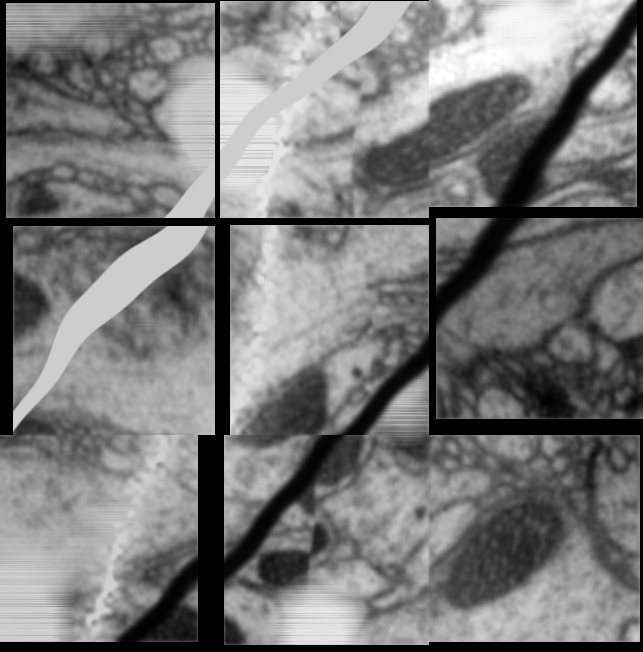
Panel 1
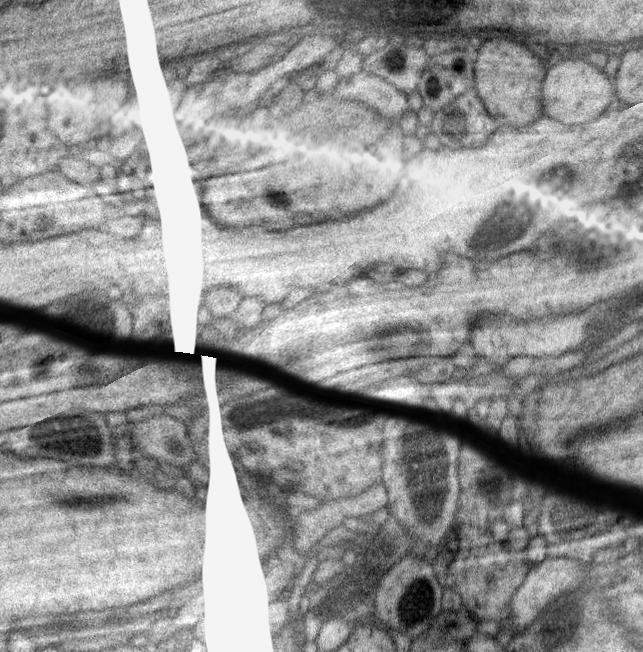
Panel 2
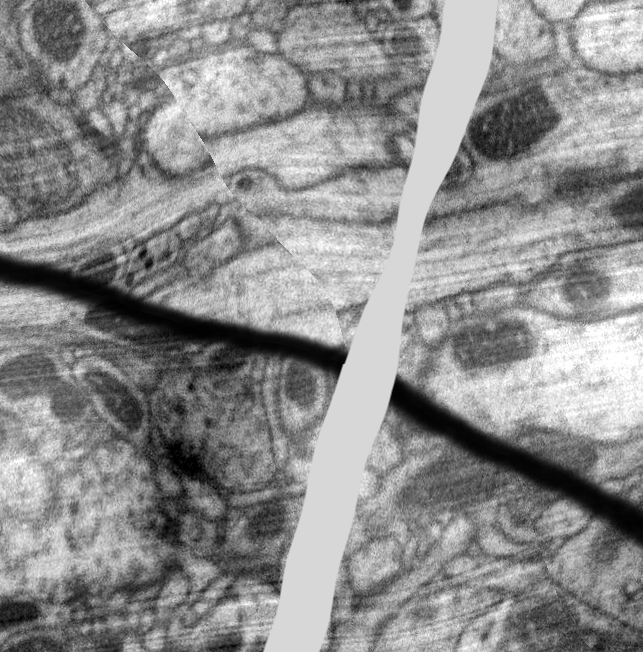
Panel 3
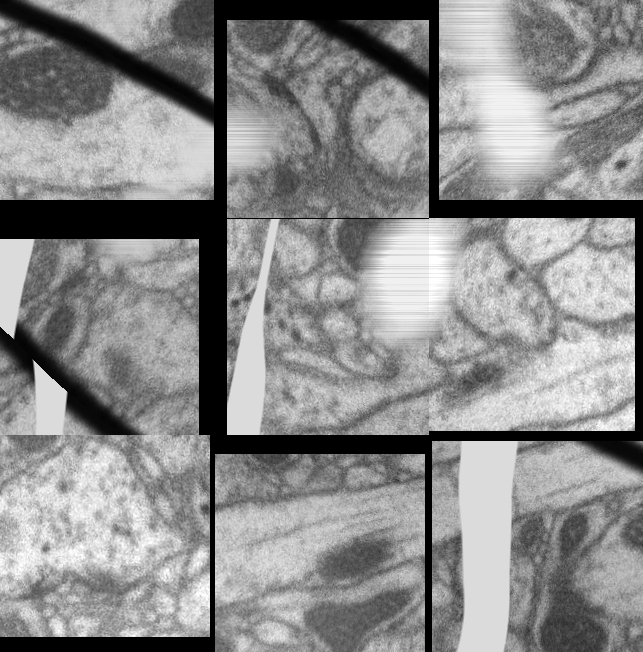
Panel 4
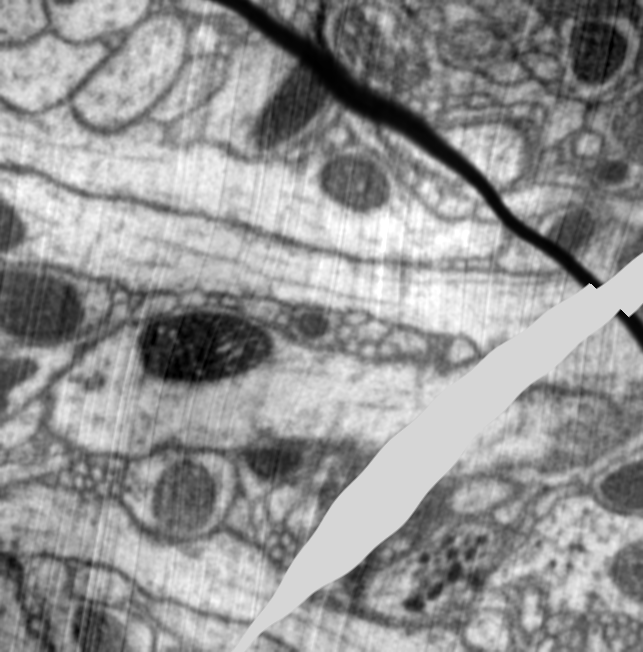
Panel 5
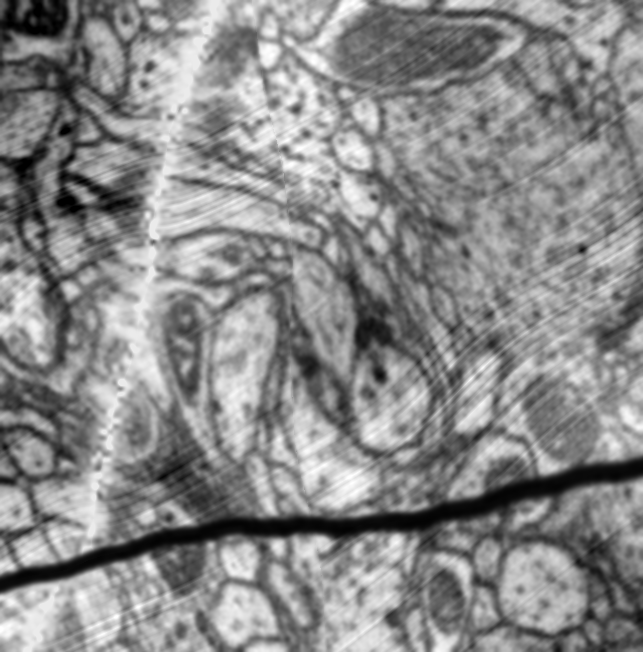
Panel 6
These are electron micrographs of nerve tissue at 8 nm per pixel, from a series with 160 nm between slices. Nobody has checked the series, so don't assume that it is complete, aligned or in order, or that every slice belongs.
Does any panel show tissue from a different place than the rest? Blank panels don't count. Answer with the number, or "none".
6

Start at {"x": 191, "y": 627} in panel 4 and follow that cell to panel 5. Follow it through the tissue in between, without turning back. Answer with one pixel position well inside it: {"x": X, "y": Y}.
{"x": 488, "y": 633}

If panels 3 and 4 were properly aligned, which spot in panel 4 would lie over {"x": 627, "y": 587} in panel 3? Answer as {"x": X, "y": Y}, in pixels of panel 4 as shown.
{"x": 609, "y": 176}

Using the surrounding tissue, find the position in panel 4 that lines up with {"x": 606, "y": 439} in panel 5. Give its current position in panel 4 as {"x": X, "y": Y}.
{"x": 301, "y": 625}

